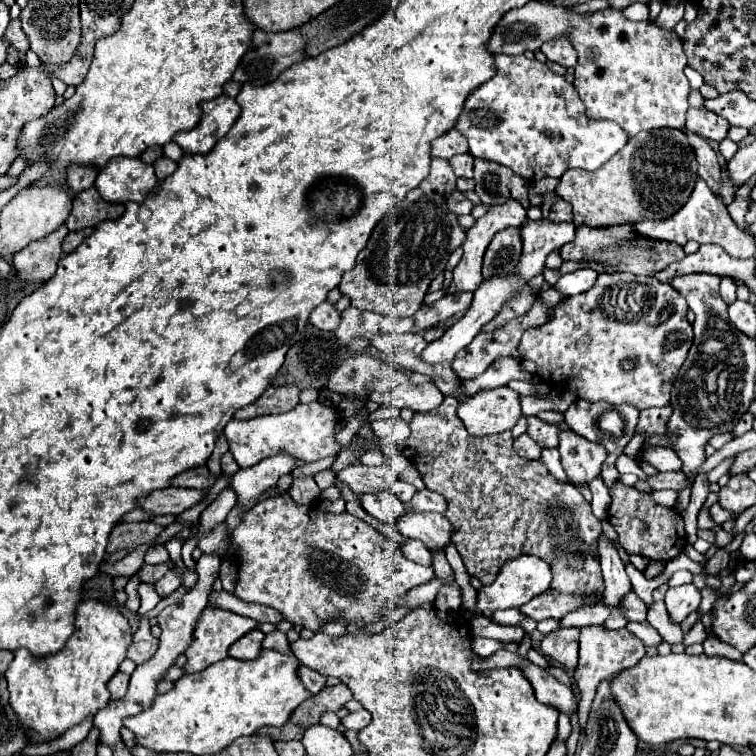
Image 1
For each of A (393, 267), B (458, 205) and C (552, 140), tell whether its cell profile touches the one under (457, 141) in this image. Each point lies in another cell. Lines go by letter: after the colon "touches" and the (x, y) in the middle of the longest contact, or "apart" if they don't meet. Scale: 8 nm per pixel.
A: touches (441, 157)
B: apart
C: touches (465, 136)

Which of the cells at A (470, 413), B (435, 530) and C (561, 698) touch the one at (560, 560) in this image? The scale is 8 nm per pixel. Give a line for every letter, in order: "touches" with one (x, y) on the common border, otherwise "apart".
A: touches (466, 428)
B: touches (452, 527)
C: apart

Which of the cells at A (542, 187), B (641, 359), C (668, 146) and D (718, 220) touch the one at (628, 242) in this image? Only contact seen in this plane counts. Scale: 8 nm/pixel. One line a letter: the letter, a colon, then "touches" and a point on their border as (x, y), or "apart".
A: apart
B: touches (635, 273)
C: touches (605, 227)
D: touches (655, 239)

